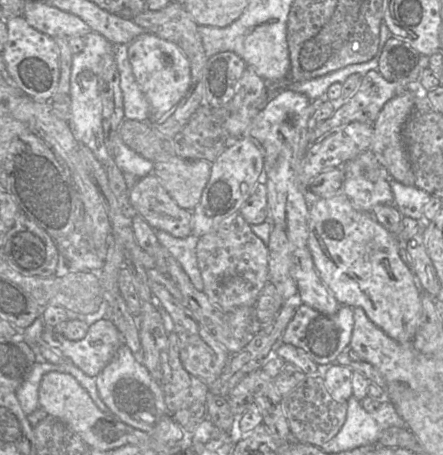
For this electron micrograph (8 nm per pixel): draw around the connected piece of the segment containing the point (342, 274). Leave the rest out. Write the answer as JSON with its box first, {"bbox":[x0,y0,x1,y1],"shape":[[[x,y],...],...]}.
{"bbox":[307,193,422,343],"shape":[[[343,193],[331,198],[319,198],[309,204],[307,245],[321,280],[340,305],[362,308],[377,327],[399,343],[410,343],[422,314],[421,290],[408,267],[406,253],[406,244],[419,230],[419,223],[413,218],[402,216],[400,232],[392,234],[369,212],[356,210]]]}

